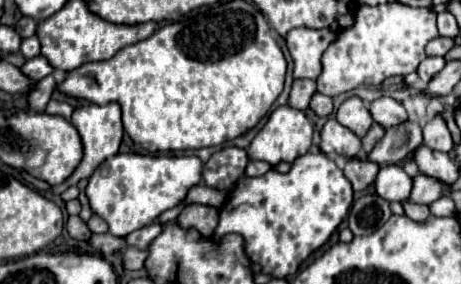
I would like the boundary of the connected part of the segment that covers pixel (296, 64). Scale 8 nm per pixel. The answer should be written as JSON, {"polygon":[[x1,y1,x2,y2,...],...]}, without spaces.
{"polygon":[[291,29,285,35,287,49,293,59,293,77,295,79,317,79,321,67,319,59,323,51,329,47,331,39,335,39,335,31,319,29]]}

